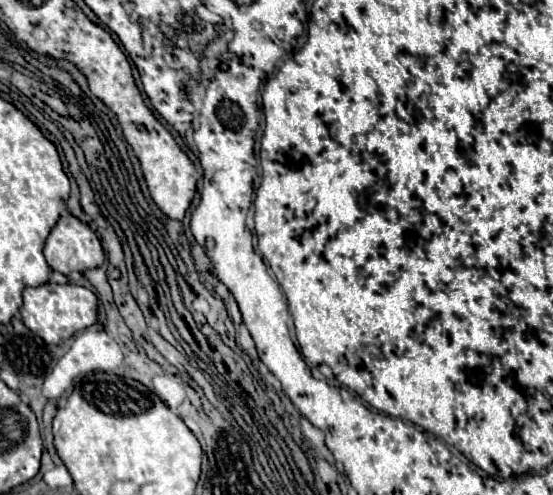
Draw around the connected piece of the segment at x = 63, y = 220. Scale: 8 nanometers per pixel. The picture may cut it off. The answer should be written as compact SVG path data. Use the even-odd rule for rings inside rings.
M64 211L58 219L58 223L54 225L54 229L50 231L48 239L46 239L46 247L44 247L44 257L48 261L48 265L54 269L54 271L60 271L64 275L70 275L74 271L78 273L84 273L88 269L96 269L104 263L106 255L102 251L102 245L100 245L100 239L96 237L96 233L82 221L78 221L72 213Z

